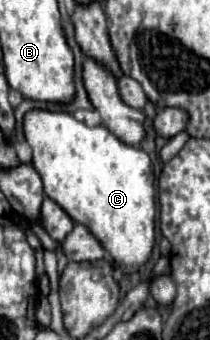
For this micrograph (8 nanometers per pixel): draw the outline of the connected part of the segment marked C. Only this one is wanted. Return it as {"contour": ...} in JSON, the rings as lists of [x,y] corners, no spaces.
{"contour":[[[32,110],[24,116],[24,136],[34,154],[34,168],[38,170],[44,182],[44,194],[58,202],[62,210],[76,222],[90,230],[90,234],[102,244],[102,248],[110,254],[112,264],[122,268],[124,274],[134,274],[140,266],[144,266],[154,248],[154,174],[150,156],[134,146],[126,146],[110,130],[104,126],[86,126],[78,122],[68,112],[48,112],[48,110]]]}

